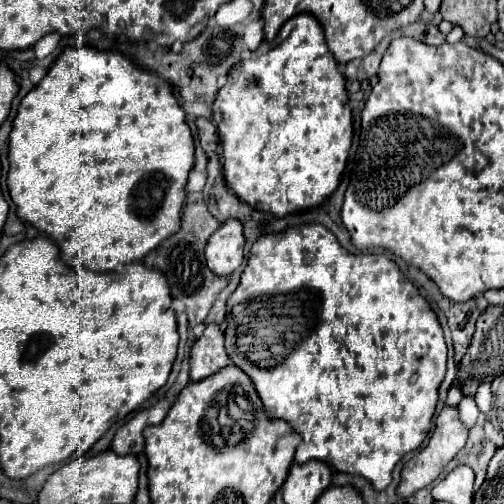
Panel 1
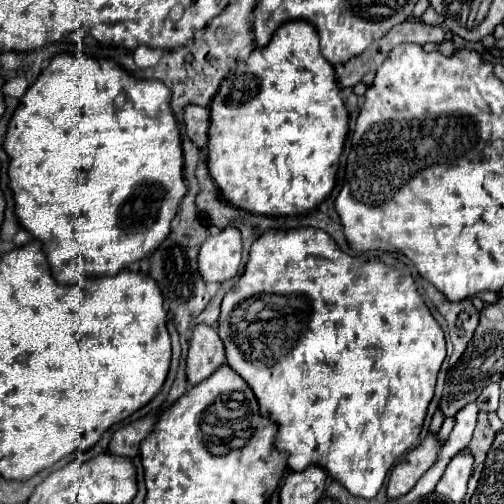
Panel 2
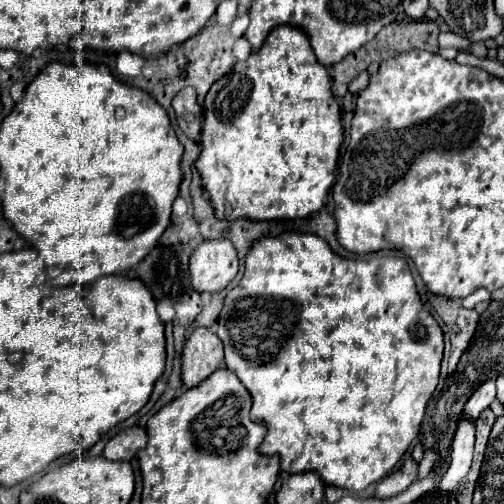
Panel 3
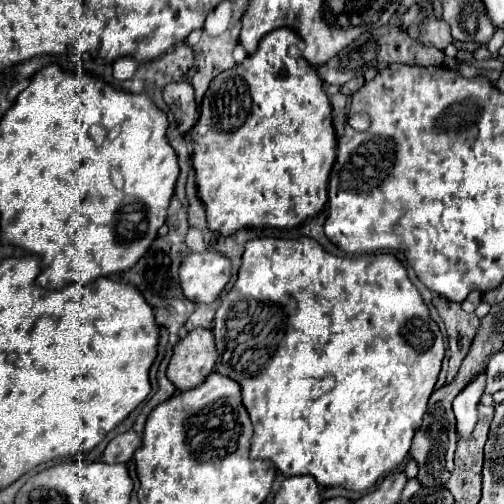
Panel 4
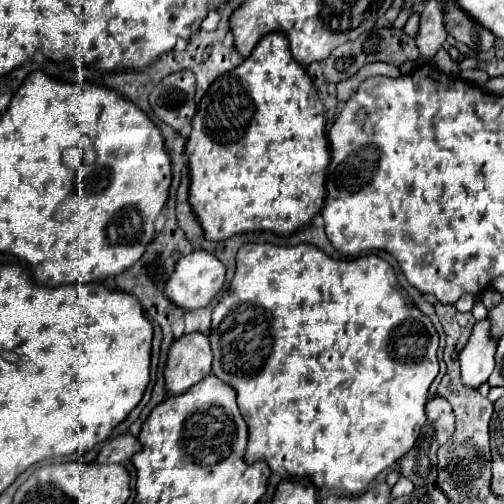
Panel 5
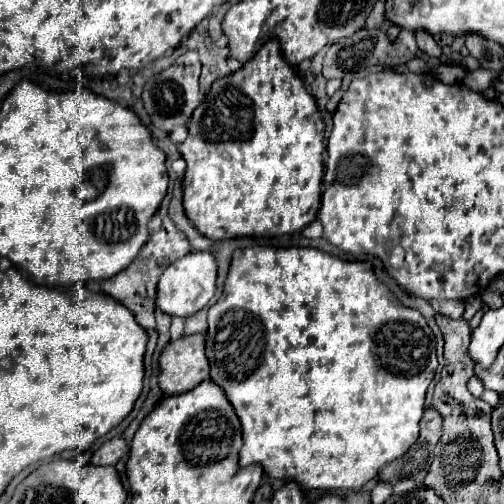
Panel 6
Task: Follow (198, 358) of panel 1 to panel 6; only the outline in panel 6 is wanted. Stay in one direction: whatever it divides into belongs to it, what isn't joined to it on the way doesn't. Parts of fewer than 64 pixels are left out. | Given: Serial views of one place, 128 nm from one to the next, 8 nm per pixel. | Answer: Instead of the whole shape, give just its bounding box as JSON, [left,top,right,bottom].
[158,334,208,396]

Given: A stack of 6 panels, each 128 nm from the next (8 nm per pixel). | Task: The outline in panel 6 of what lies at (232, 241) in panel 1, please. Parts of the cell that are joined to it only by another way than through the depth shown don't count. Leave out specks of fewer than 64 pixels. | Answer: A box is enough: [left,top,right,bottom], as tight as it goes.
[156,252,216,318]

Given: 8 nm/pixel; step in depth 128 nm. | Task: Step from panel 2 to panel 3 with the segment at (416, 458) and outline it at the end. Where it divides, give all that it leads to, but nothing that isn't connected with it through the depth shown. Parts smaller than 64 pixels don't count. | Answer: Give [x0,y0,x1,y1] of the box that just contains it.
[374,456,418,500]

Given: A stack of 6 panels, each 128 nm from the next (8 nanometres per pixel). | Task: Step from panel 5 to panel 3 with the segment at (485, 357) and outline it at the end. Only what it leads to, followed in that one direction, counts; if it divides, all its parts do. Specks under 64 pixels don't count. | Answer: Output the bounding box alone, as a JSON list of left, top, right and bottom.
[440,416,474,492]

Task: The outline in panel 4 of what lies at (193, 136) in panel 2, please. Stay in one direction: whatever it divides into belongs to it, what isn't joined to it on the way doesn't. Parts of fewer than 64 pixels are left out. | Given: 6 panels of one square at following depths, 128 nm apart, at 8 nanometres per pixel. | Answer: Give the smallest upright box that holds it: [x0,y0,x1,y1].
[162,82,198,134]

